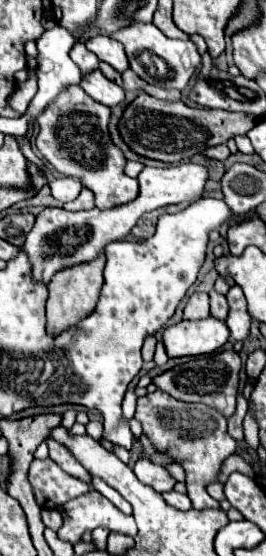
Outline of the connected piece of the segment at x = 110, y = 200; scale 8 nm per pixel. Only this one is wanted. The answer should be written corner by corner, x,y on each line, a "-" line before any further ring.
72,85
70,89
66,89
66,93
62,93
58,97
58,101
50,103
50,109
46,109
46,113
42,113
42,117
38,117
38,125
40,125
40,133
36,137
36,147
42,153
42,157
62,175
66,177
74,177
78,179
84,187
88,187
94,197
96,197
96,207
98,209
112,209
124,203
130,203
138,197
140,187
138,181
128,177
124,173
126,167
126,157
122,153
122,149
118,145
114,145
114,141
110,139
108,133
108,121
110,121
110,109
94,99
90,99
80,85

